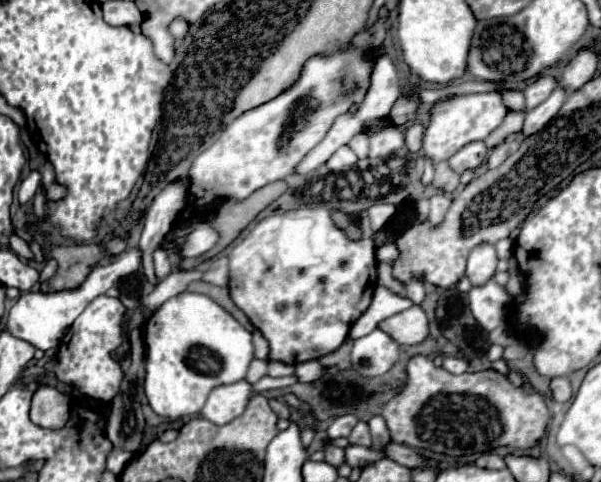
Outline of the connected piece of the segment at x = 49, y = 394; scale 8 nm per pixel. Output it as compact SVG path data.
M39 384L31 396L29 418L37 426L49 430L61 430L69 422L71 400L49 384Z

